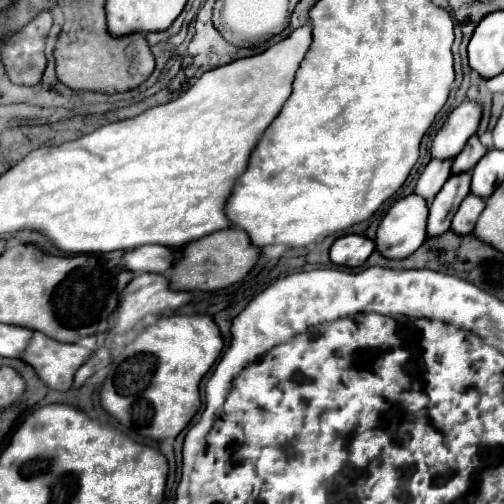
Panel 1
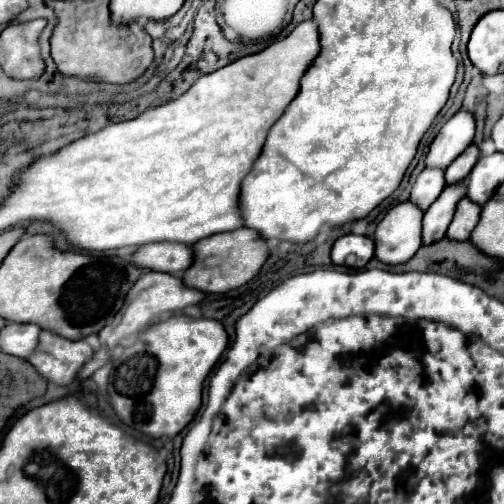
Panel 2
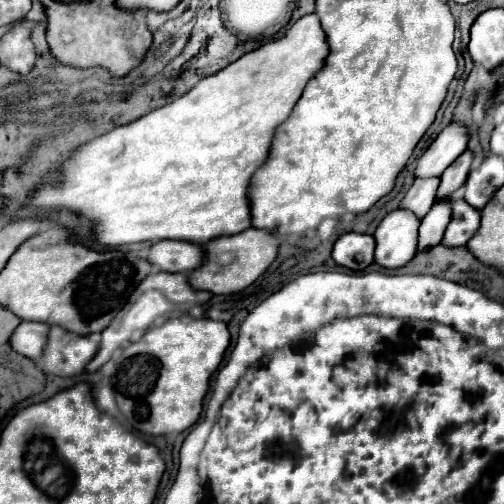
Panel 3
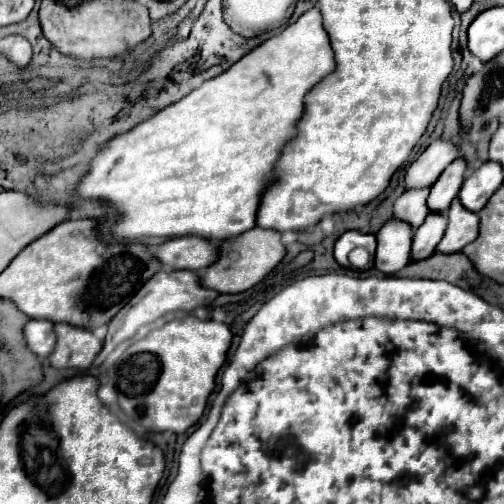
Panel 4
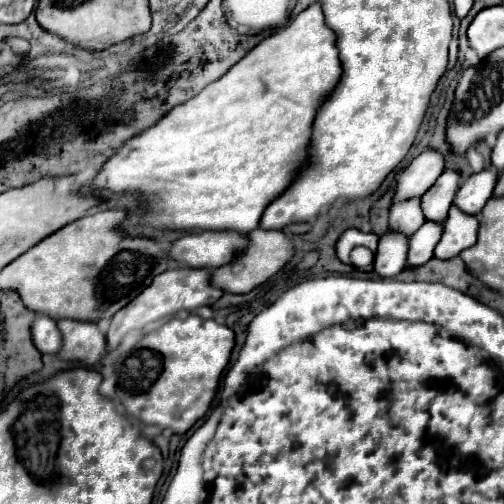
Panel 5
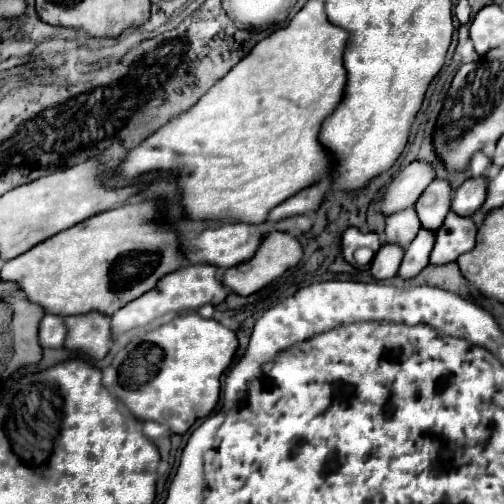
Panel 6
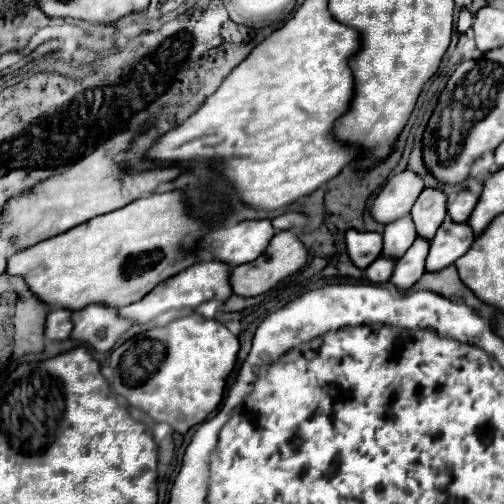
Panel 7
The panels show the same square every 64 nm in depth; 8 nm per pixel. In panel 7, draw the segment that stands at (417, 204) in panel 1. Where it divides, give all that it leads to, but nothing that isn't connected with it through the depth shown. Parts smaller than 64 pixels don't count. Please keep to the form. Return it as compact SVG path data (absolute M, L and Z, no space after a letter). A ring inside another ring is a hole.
M378 256L366 270L366 278L370 282L388 282L392 278L396 260L388 260L388 256Z

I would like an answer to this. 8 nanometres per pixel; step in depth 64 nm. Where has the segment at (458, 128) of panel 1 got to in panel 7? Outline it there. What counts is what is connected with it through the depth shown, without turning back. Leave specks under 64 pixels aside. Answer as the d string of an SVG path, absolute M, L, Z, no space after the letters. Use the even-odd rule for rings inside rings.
M412 170L396 174L372 204L372 216L376 222L388 224L400 216L406 216L424 190L424 178Z

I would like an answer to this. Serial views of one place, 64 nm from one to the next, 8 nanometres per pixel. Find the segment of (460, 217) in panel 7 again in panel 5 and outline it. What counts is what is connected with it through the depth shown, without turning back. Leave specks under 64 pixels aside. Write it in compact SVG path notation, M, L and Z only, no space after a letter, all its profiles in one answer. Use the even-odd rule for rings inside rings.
M490 168L468 176L458 188L454 204L466 214L478 214L484 208L484 204L492 198L496 180L498 180L498 172Z

